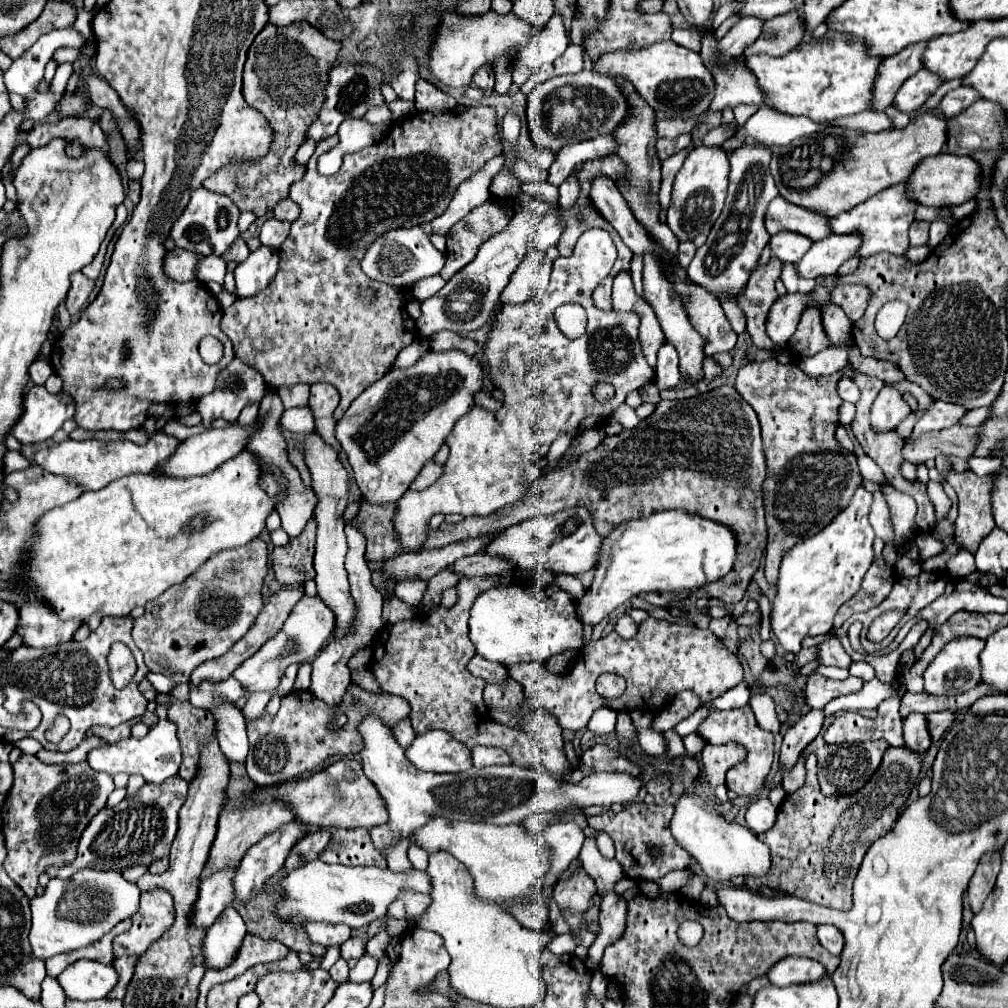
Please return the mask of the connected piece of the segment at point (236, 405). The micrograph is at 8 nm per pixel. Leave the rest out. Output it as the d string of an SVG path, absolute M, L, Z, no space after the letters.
M234 358L230 362L230 366L226 366L218 378L216 378L216 390L212 394L206 394L204 398L196 400L196 412L202 416L202 422L210 424L214 418L224 418L228 422L236 422L240 410L248 404L248 402L260 402L262 396L266 392L266 382L264 378L250 368L248 364L240 362L238 358Z

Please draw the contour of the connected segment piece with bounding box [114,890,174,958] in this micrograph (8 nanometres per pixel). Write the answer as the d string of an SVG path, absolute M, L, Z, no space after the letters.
M152 890L142 894L140 908L132 916L132 928L114 938L114 958L132 954L142 956L172 922L174 906L166 890Z

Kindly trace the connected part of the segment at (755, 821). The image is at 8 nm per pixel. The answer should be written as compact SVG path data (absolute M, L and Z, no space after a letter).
M762 798L762 800L756 800L748 810L746 810L746 826L754 832L754 834L760 834L760 832L766 832L776 820L776 806L768 800L768 798Z

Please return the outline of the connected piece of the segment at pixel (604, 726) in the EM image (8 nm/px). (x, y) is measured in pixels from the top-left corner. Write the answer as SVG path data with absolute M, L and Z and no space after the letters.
M602 708L600 712L596 710L594 716L588 722L588 730L598 734L598 736L606 736L612 734L616 728L616 712L610 708Z

